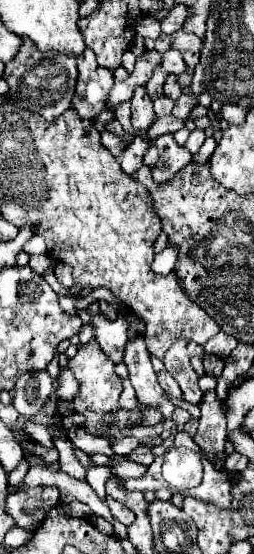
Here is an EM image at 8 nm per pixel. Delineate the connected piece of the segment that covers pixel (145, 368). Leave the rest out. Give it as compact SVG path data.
M133 335L129 339L125 347L125 365L129 369L129 379L131 385L135 387L139 403L149 409L161 411L163 417L169 419L175 405L173 401L169 401L169 397L163 393L163 389L157 383L157 375L151 367L151 359L141 335Z

